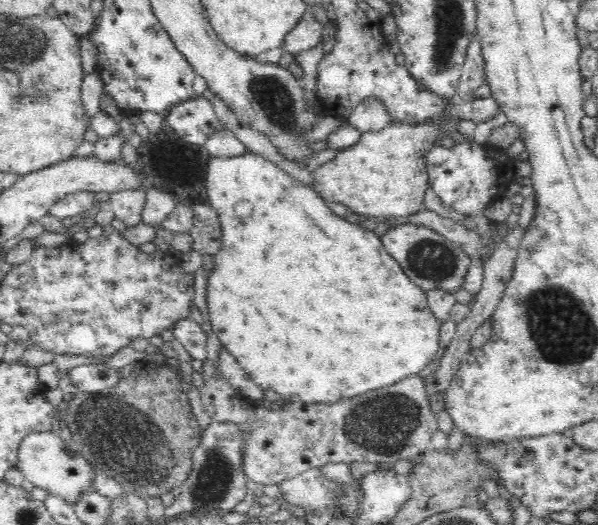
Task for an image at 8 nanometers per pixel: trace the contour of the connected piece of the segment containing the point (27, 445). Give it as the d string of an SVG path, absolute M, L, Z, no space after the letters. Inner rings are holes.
M54 431L29 433L22 439L17 455L16 468L28 482L50 491L51 495L64 499L71 506L76 503L80 493L93 487L95 469L78 451L68 450L66 443Z

